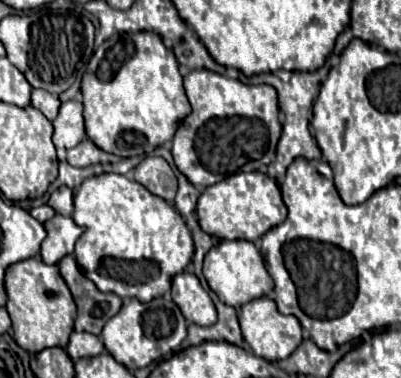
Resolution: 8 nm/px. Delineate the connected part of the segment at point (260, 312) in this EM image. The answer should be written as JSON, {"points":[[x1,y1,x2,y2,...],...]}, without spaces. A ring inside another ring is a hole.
{"points":[[257,298,257,300,247,302,239,312,239,324,243,330,243,338,251,346,253,354,261,356,265,360,271,360,271,362,287,358,301,344,299,320,295,320,295,316,279,314,279,310,271,298]]}

